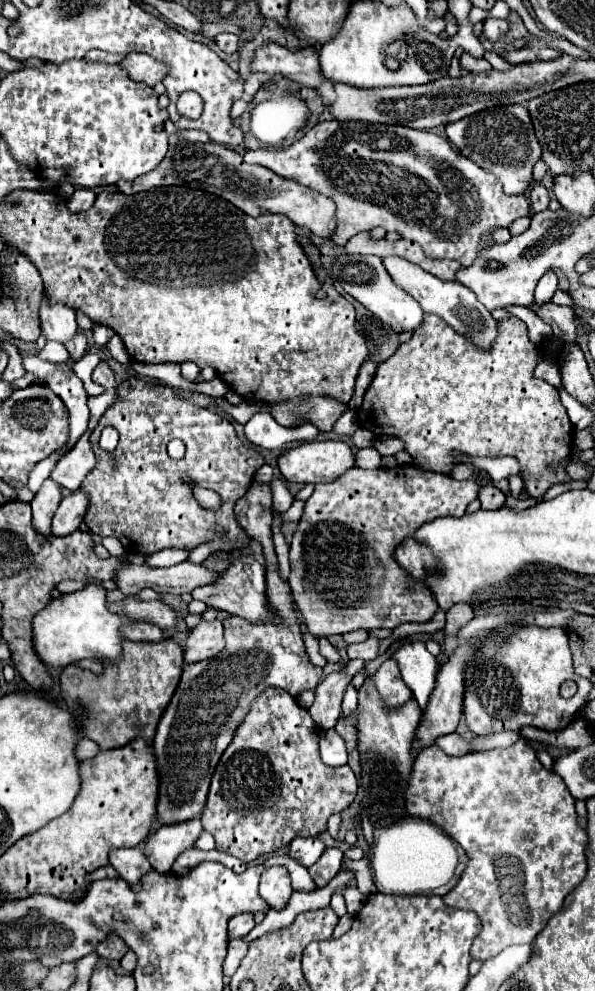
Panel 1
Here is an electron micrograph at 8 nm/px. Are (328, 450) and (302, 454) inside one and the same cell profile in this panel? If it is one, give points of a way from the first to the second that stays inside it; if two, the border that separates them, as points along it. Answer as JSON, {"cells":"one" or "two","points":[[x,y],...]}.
{"cells":"one","points":[[317,453]]}

